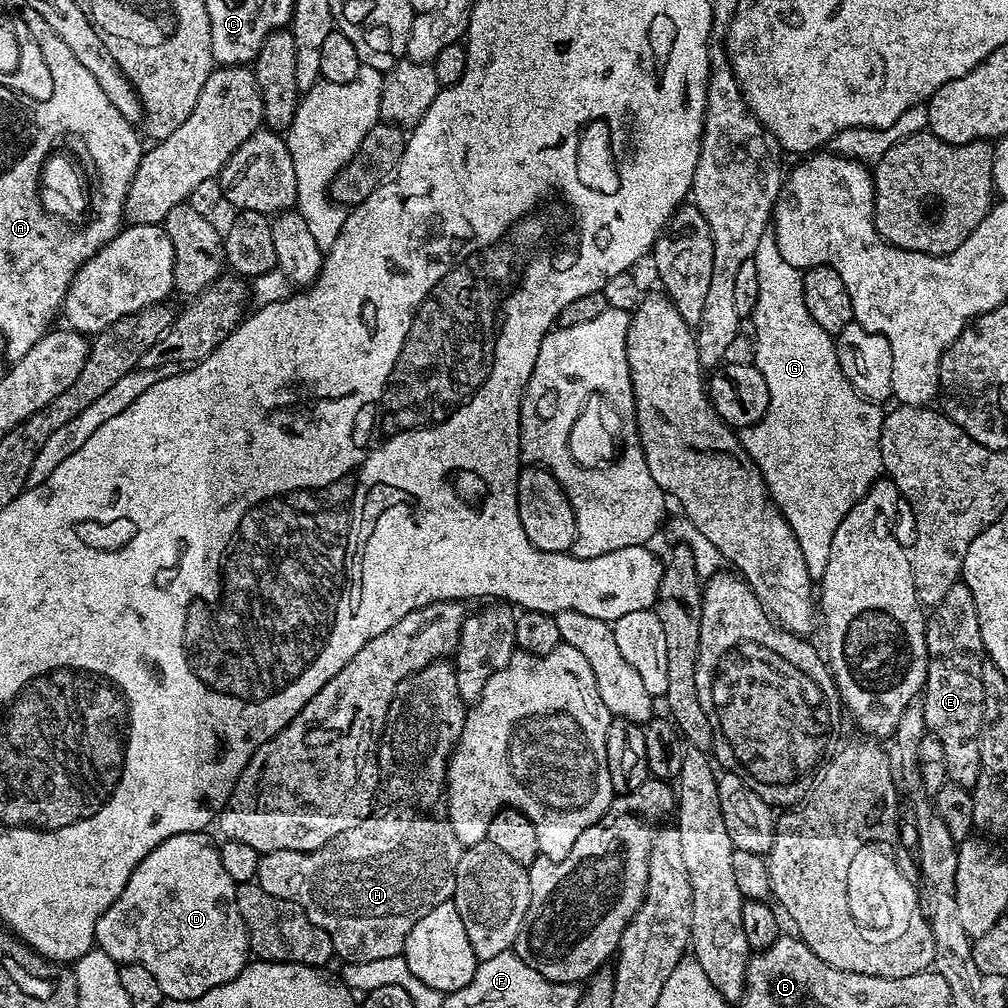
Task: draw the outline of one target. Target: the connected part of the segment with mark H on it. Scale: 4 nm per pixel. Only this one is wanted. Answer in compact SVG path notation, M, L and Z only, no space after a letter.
M437 658L431 664L427 664L422 670L407 676L396 688L396 693L392 699L392 705L388 707L386 722L380 732L380 738L376 745L376 765L380 768L380 783L376 794L376 803L372 805L372 813L358 826L350 830L342 830L338 838L330 838L318 850L303 852L302 850L274 850L265 852L258 862L258 874L254 883L258 885L266 894L274 894L274 898L286 898L298 906L314 922L314 926L322 926L326 934L330 934L333 953L337 957L341 956L341 961L353 964L354 962L378 962L378 958L394 958L401 955L406 942L406 934L418 922L418 918L423 918L434 910L434 906L442 906L442 902L451 900L454 890L456 889L456 871L460 861L462 846L454 834L452 823L448 821L448 802L446 799L446 781L448 778L448 760L452 756L452 750L456 739L462 732L464 717L466 715L466 702L458 694L458 678L456 669L447 659Z

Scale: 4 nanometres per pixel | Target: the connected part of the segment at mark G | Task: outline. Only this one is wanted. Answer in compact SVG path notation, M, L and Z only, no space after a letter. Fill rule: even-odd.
M766 231L762 234L762 238L758 238L758 250L754 250L751 259L754 262L754 267L758 270L758 302L750 317L752 326L756 331L755 366L762 374L762 378L766 378L766 390L770 394L770 402L763 418L753 424L752 427L745 428L739 433L740 444L746 450L746 454L750 454L750 458L758 466L758 470L768 487L768 494L772 497L776 507L788 519L788 525L792 527L798 546L802 550L802 558L806 558L808 573L814 578L819 578L826 570L831 538L834 536L835 530L838 529L838 524L842 522L842 518L845 518L846 514L850 513L851 508L867 494L872 484L879 480L884 472L879 436L886 412L879 403L866 400L863 396L860 396L858 390L854 390L854 386L850 386L846 374L842 374L842 366L838 366L838 354L836 353L833 333L822 330L822 326L818 326L818 322L814 322L814 318L810 318L810 310L806 310L806 302L804 301L804 272L799 268L790 266L790 262L786 262L786 258L782 258L782 254L776 245L775 231Z

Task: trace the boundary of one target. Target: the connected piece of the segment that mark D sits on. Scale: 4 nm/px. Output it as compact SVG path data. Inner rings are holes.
M207 831L183 832L182 834L174 834L170 838L166 838L166 842L154 846L154 850L150 850L150 854L146 854L146 858L142 858L142 862L134 870L134 874L130 874L130 882L126 882L122 894L118 894L118 898L98 918L95 947L101 948L106 954L110 954L110 958L114 958L119 965L146 966L146 970L150 970L150 974L154 974L154 979L158 981L162 994L169 1000L198 998L202 994L214 990L214 986L222 986L226 982L238 978L238 974L250 963L248 931L236 905L237 884L230 878L230 874L226 874L226 869L222 867L219 847L215 843L212 845L212 840L208 835Z

